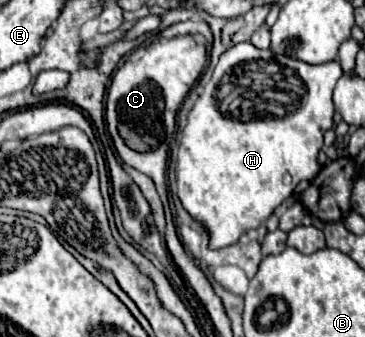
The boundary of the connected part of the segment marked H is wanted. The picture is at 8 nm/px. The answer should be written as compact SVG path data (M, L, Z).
M240 42L240 44L234 44L232 48L228 48L216 68L214 68L214 74L210 78L210 82L206 84L202 96L198 98L198 102L194 104L192 112L188 114L188 124L182 132L182 142L180 142L180 150L178 150L178 166L176 166L176 180L178 180L178 198L184 206L184 210L196 220L200 222L206 230L208 230L208 236L210 236L210 242L208 242L208 248L210 250L216 250L216 248L224 248L224 246L230 246L230 244L236 244L238 238L252 230L252 228L258 228L272 212L276 206L280 206L286 198L292 196L294 188L298 182L302 180L314 180L316 174L320 172L320 164L318 164L318 152L324 144L324 132L332 126L332 116L334 116L334 104L332 104L332 90L338 82L338 78L342 76L342 68L338 62L330 62L330 64L320 64L320 66L312 66L312 64L302 64L300 60L294 60L294 58L288 58L288 56L276 56L272 50L260 50L256 46L252 46L250 42Z

